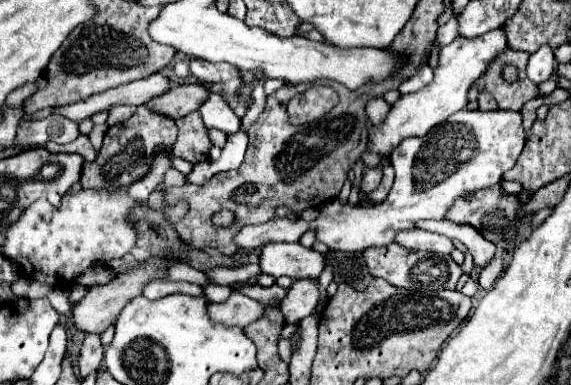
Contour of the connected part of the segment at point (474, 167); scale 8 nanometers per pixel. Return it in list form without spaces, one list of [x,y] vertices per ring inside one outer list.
[[[460,110],[454,112],[444,124],[438,124],[422,138],[404,140],[390,154],[390,162],[396,170],[394,188],[388,198],[376,206],[350,206],[342,204],[338,198],[320,206],[316,220],[290,220],[272,218],[258,226],[244,226],[234,244],[242,260],[234,260],[232,266],[248,264],[246,258],[262,244],[268,242],[298,242],[298,238],[314,230],[316,240],[324,242],[328,248],[342,252],[362,252],[370,246],[392,244],[398,230],[414,228],[416,220],[432,218],[444,220],[444,214],[454,204],[456,198],[470,194],[472,190],[494,186],[502,180],[502,174],[510,170],[522,148],[524,148],[524,128],[520,112],[512,110]]]

